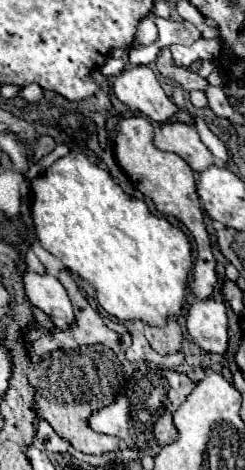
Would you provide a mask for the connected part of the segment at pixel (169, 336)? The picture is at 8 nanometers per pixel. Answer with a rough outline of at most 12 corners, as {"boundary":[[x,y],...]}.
{"boundary":[[174,318],[164,328],[146,324],[144,336],[158,354],[182,350],[184,334]]}

